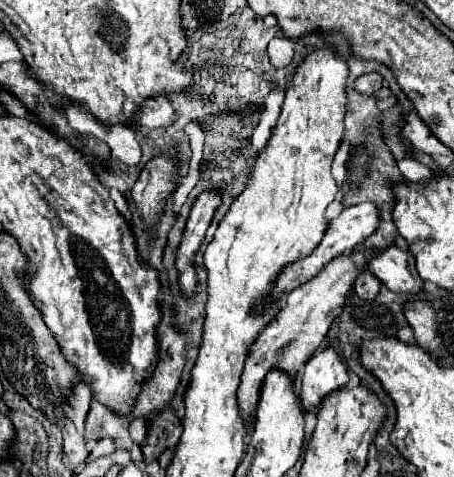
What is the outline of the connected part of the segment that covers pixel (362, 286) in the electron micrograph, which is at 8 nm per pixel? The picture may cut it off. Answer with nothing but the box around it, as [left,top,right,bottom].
[353,270,381,300]

